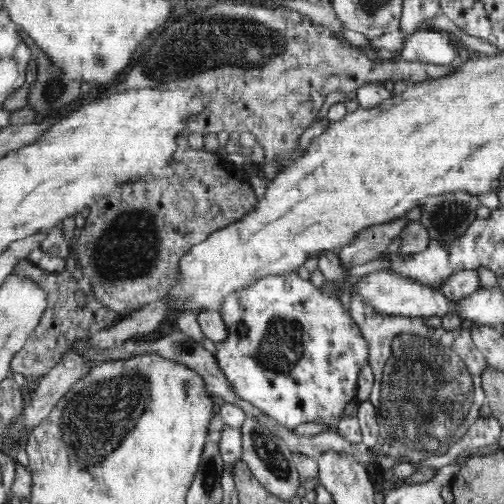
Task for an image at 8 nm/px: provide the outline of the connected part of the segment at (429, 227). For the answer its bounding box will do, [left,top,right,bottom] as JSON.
[418,191,481,242]

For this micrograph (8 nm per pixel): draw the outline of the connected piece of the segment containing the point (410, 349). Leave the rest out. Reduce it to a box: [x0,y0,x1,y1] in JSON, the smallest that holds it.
[350,295,488,462]

